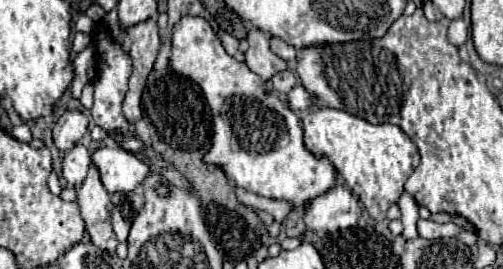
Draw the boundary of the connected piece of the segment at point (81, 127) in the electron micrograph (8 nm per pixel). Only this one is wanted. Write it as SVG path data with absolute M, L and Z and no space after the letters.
M65 111L55 127L53 127L53 141L61 151L69 151L75 147L75 143L81 141L89 125L89 117L85 111Z

